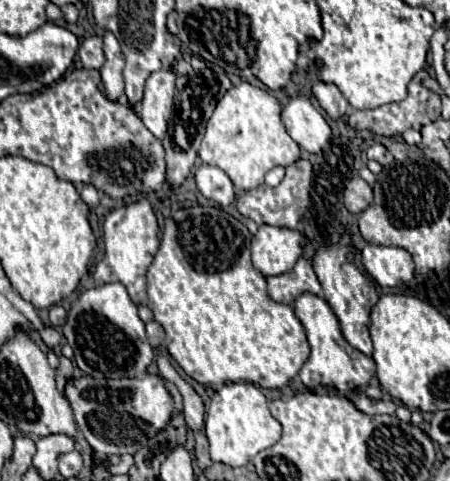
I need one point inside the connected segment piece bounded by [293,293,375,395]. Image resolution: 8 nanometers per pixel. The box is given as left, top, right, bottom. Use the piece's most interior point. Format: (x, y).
(332, 362)

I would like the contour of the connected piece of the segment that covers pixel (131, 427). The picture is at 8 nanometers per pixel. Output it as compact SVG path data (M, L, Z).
M145 375L143 379L69 379L65 397L73 409L75 421L83 437L93 447L93 463L103 463L111 455L135 453L163 431L173 415L173 395L165 387L161 375Z

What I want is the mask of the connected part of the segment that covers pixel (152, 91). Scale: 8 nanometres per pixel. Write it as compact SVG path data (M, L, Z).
M155 71L147 79L145 95L141 101L141 121L157 139L163 139L167 131L167 121L175 113L174 93L173 71Z

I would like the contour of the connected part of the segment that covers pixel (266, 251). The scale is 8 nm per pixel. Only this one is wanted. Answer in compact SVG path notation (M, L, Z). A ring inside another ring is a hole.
M261 225L259 231L255 233L251 241L251 259L253 267L261 271L265 277L269 275L281 275L283 271L291 271L295 265L295 259L301 257L301 233L293 229L283 229L283 227L273 227L273 225Z

